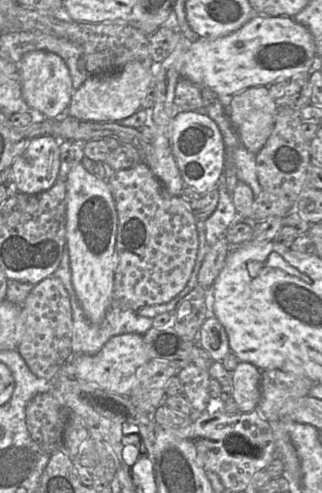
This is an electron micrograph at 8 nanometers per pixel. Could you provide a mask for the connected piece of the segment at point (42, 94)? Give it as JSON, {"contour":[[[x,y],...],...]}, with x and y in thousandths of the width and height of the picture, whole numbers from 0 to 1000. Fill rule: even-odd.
{"contour":[[[140,101],[99,103],[71,114],[56,140],[68,195],[90,219],[161,243],[205,231],[230,181],[214,140],[186,114]]]}

